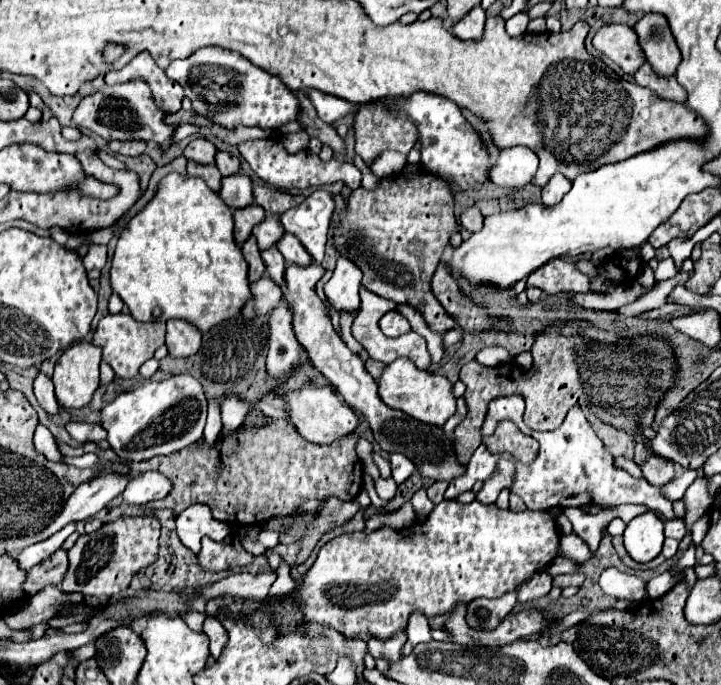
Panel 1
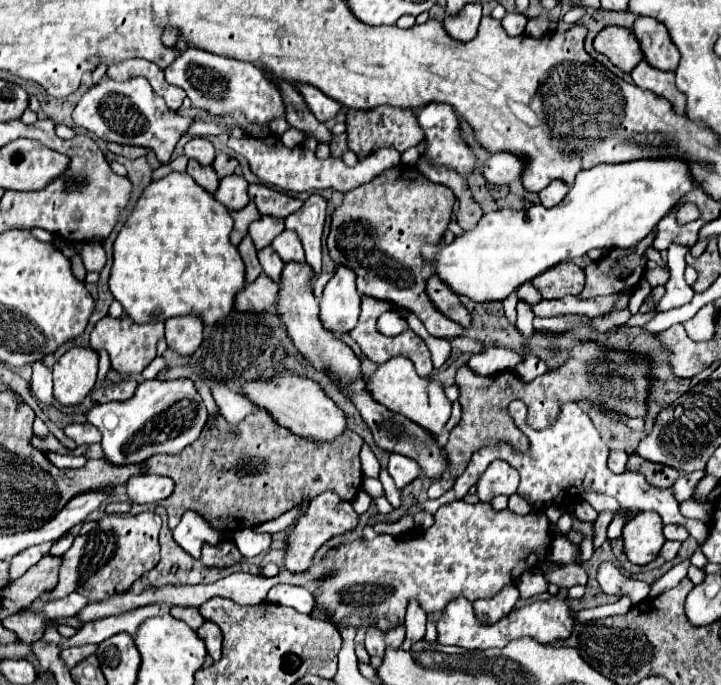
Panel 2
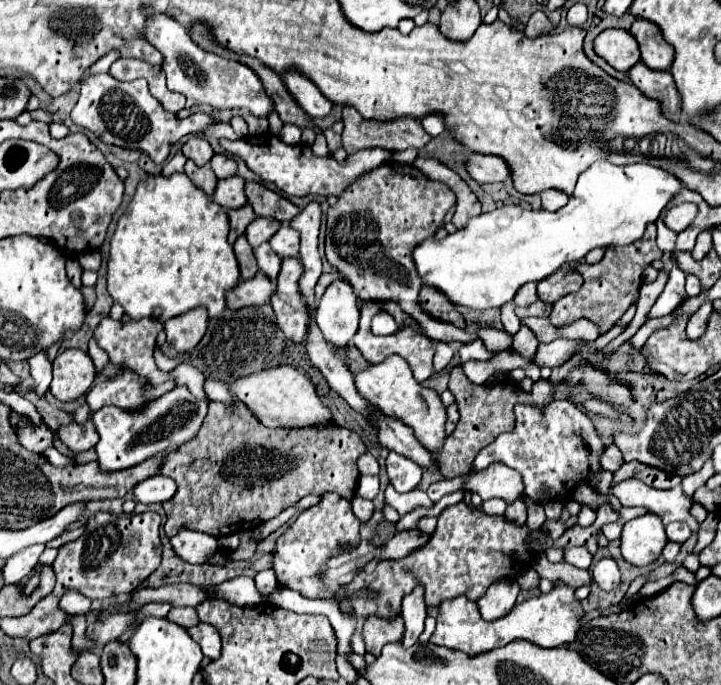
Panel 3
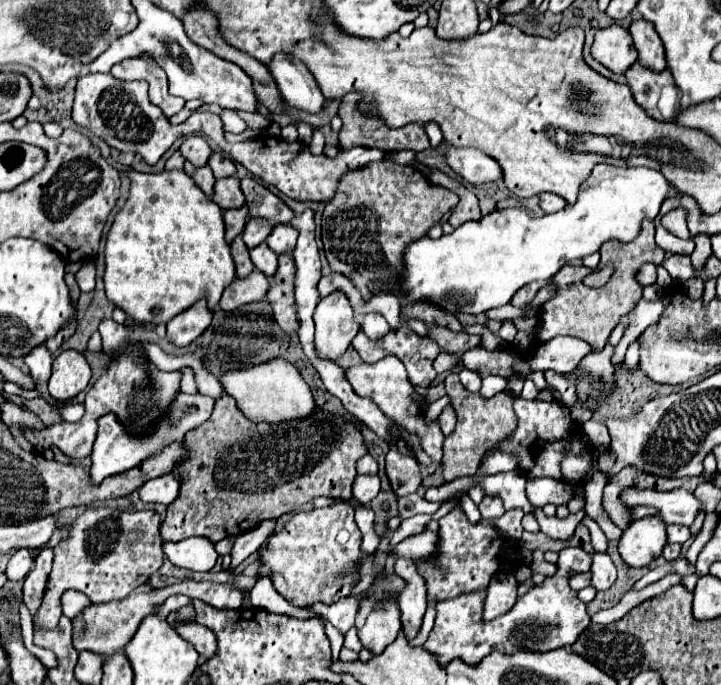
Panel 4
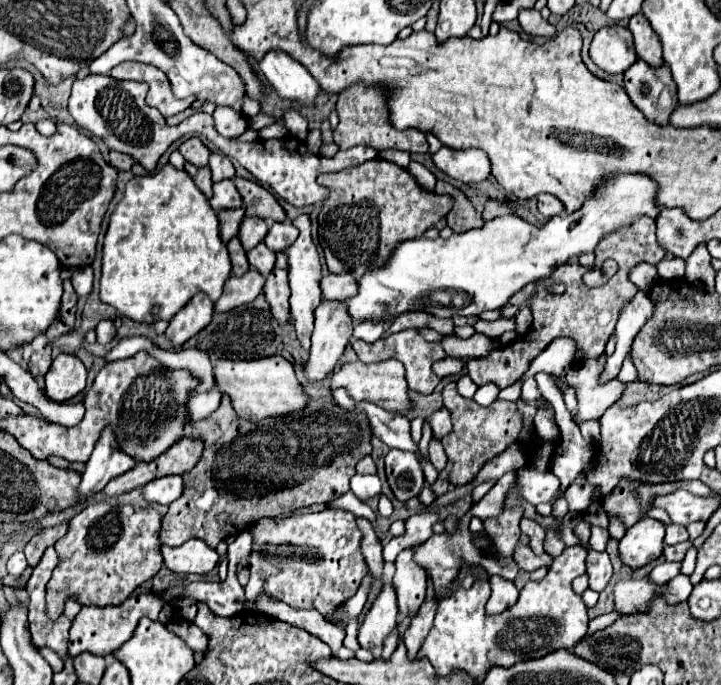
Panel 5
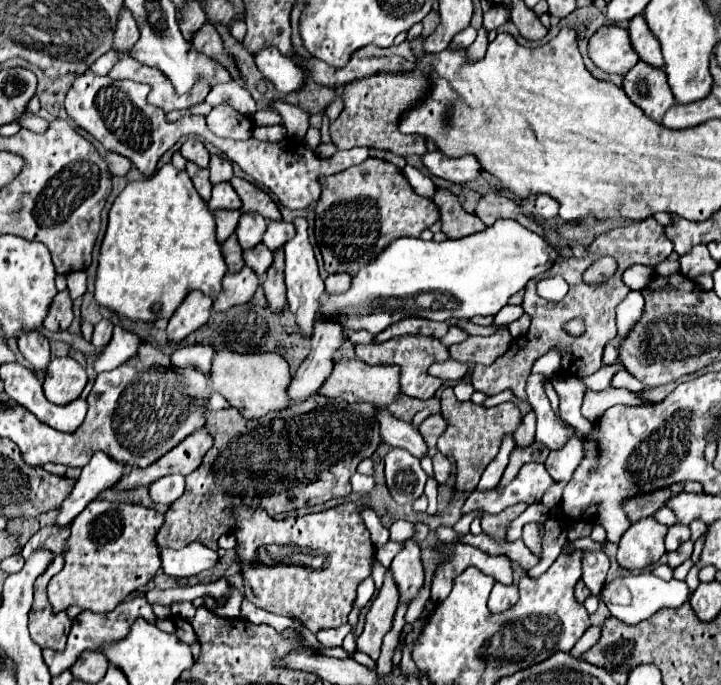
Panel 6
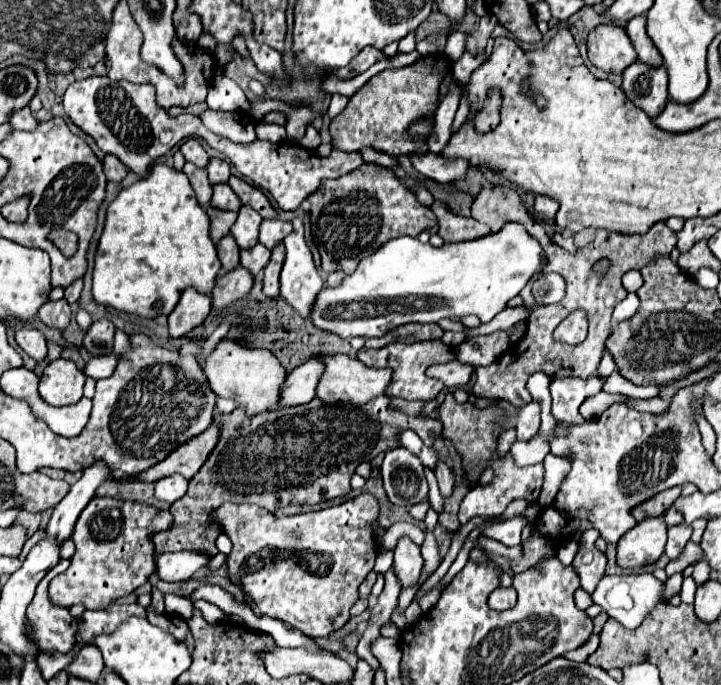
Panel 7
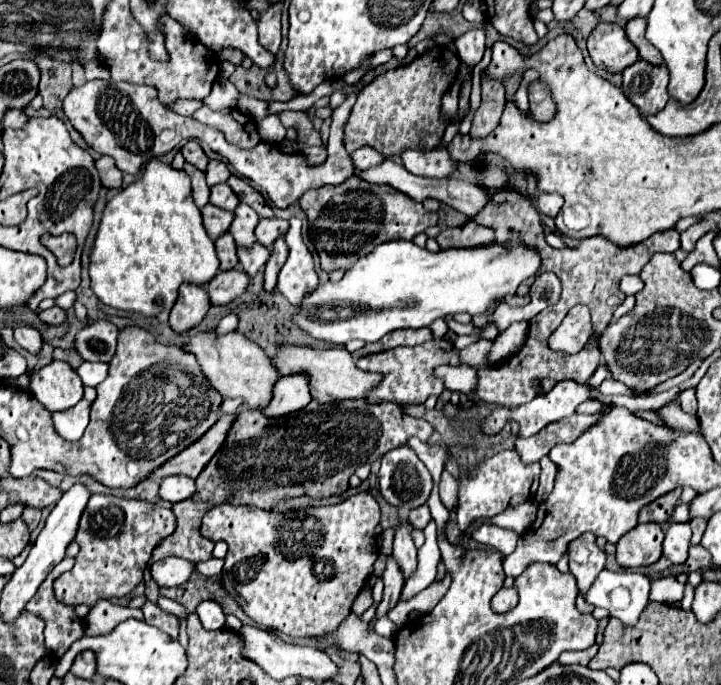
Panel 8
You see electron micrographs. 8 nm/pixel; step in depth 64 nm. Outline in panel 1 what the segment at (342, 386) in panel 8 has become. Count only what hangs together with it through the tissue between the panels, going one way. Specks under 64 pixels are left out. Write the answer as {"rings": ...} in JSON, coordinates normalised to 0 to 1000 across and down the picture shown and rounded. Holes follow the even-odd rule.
{"rings":[[[555,523],[555,526],[546,526],[544,531],[538,531],[533,546],[524,555],[524,564],[527,564],[527,569],[524,569],[527,581],[541,596],[558,599],[560,604],[566,604],[583,616],[616,622],[616,616],[632,601],[632,578],[627,572],[627,558],[619,549],[577,537],[577,531],[571,531],[571,526],[566,526],[566,523]]]}

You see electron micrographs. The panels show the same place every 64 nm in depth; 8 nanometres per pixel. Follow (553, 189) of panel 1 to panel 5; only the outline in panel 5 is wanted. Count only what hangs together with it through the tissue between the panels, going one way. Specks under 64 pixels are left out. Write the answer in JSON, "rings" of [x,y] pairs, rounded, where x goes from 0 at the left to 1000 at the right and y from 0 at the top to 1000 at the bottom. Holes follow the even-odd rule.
{"rings":[[[749,283],[749,286],[746,286],[746,307],[749,307],[757,318],[785,309],[782,298],[779,298],[771,286],[766,286],[766,283]]]}

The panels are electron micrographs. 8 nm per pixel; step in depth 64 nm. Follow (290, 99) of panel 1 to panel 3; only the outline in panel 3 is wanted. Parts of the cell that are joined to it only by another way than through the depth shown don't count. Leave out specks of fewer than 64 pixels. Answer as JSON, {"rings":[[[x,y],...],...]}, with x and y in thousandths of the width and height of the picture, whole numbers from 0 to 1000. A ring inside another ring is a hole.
{"rings":[[[211,23],[200,53],[227,79],[225,102],[230,105],[233,128],[252,134],[258,143],[266,143],[272,152],[288,152],[294,158],[341,158],[358,172],[369,172],[380,164],[380,146],[369,137],[363,117],[347,96],[308,85],[297,76],[280,73],[261,50],[261,44],[233,23]]]}

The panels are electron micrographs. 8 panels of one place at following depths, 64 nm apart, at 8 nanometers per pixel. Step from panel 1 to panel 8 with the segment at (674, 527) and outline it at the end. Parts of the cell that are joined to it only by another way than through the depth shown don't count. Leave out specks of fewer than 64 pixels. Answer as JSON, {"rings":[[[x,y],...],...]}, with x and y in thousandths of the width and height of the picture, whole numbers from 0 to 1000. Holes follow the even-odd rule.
{"rings":[[[929,765],[921,788],[921,812],[932,823],[946,823],[954,815],[954,797],[957,797],[957,765]]]}

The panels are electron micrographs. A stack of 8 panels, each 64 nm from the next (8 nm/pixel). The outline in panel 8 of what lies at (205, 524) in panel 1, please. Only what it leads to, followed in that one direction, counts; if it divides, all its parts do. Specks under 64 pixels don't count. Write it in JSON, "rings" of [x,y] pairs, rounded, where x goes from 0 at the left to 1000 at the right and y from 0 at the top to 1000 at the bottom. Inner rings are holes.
{"rings":[[[236,812],[214,820],[208,826],[208,835],[211,835],[211,844],[219,850],[219,855],[250,855],[264,844],[269,829],[272,829],[272,820],[250,812]]]}

